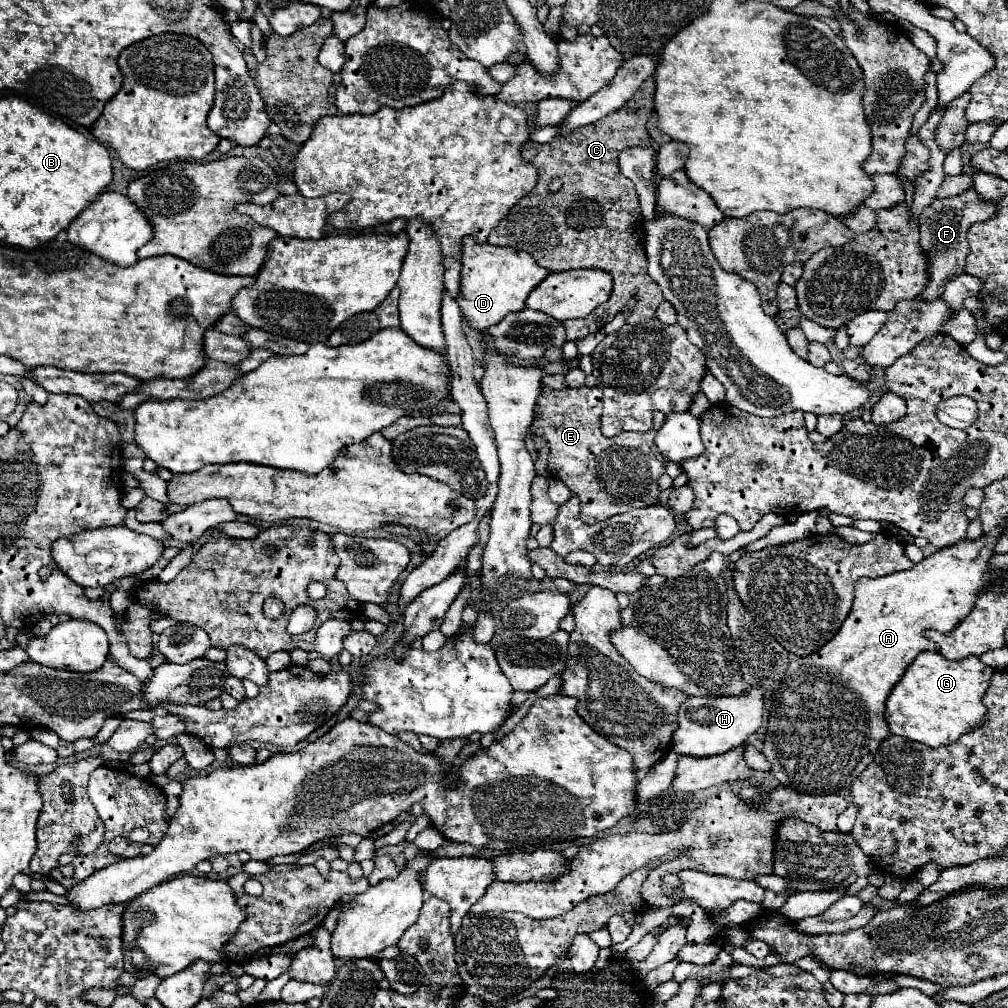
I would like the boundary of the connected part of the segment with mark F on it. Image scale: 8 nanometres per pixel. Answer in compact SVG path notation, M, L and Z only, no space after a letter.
M969 189L957 197L949 199L935 199L933 205L929 205L921 215L921 247L927 253L931 267L929 267L929 285L919 295L919 299L937 299L943 295L945 285L961 275L965 271L965 257L969 255L969 243L967 243L967 231L973 223L993 219L999 211L997 203L987 203L977 195L975 189Z

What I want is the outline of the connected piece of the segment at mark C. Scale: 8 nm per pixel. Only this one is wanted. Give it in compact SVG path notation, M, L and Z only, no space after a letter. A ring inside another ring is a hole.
M649 77L639 87L635 97L631 97L619 111L599 119L597 123L579 127L567 137L555 137L551 143L545 145L527 141L521 149L521 155L537 167L539 183L509 211L509 215L489 235L491 245L509 245L513 249L527 251L539 265L543 265L551 273L581 267L601 267L603 271L609 271L613 275L613 295L607 303L603 303L599 309L583 319L563 323L567 329L567 339L583 339L589 333L599 331L627 307L629 299L637 299L635 307L627 315L627 323L631 325L655 319L655 309L665 301L659 285L647 273L643 215L637 201L635 185L631 183L631 179L621 175L617 165L617 153L621 149L627 149L629 145L651 145L647 121L653 113L653 93L655 81L653 77ZM553 177L563 179L563 187L557 193L551 193L547 189ZM575 199L595 199L601 205L605 219L599 229L575 231L569 229L565 221L557 223L559 211L567 211L567 201Z

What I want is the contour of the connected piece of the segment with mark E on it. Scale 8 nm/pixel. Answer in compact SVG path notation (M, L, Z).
M543 387L535 407L539 409L533 421L535 435L543 435L551 447L549 471L579 497L583 523L593 525L611 515L657 503L661 493L657 479L665 473L665 459L657 451L653 437L663 425L665 413L655 413L655 425L647 433L623 431L613 439L605 439L599 429L603 409L599 387L567 387L561 391Z

